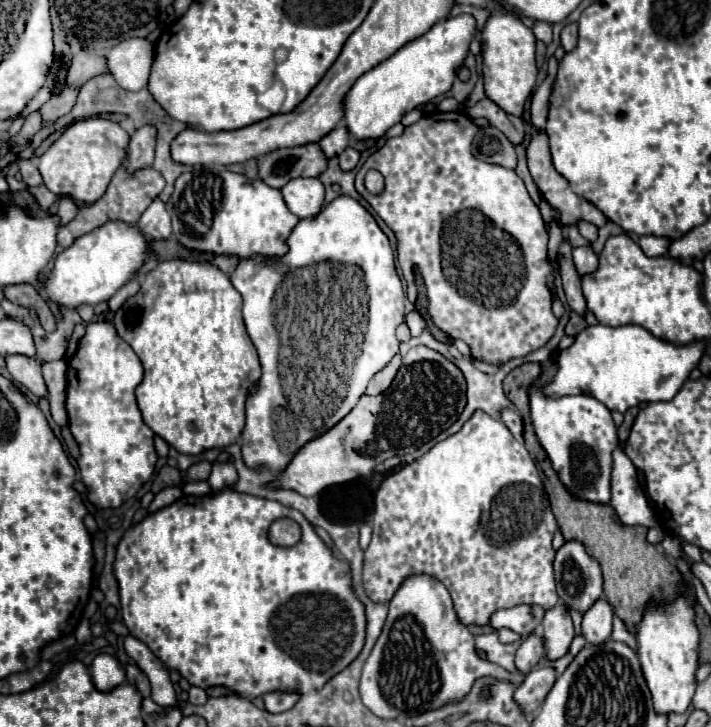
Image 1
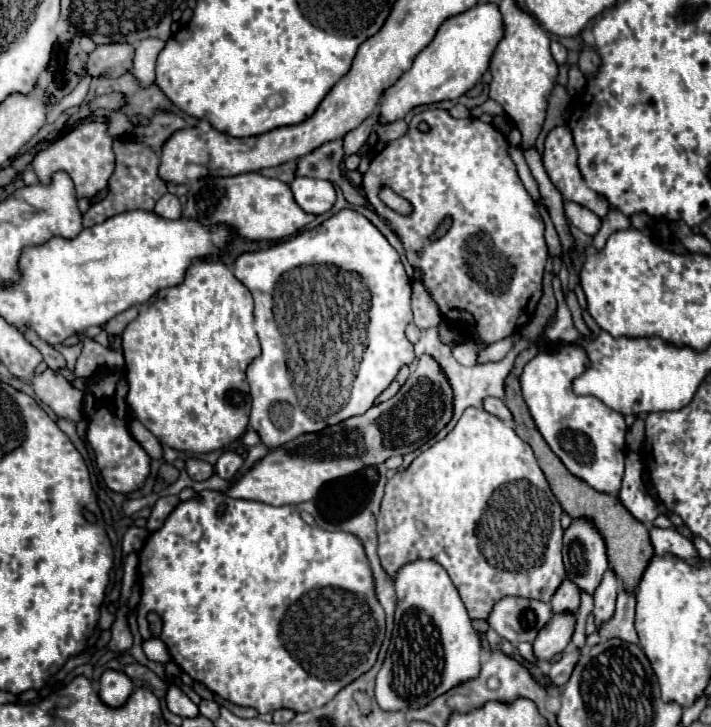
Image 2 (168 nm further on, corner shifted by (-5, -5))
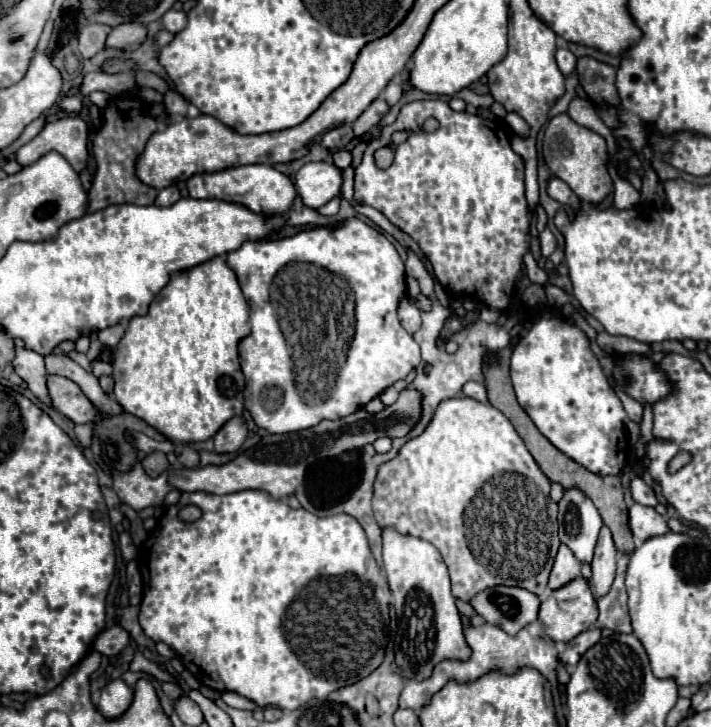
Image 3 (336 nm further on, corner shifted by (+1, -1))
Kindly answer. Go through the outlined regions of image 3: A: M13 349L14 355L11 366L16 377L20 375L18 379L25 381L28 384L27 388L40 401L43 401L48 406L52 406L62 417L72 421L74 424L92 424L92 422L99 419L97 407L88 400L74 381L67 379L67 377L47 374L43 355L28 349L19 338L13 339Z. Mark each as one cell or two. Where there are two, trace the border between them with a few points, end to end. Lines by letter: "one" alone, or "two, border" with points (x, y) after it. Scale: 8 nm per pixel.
A: two, border (47, 374), (45, 386), (51, 405)

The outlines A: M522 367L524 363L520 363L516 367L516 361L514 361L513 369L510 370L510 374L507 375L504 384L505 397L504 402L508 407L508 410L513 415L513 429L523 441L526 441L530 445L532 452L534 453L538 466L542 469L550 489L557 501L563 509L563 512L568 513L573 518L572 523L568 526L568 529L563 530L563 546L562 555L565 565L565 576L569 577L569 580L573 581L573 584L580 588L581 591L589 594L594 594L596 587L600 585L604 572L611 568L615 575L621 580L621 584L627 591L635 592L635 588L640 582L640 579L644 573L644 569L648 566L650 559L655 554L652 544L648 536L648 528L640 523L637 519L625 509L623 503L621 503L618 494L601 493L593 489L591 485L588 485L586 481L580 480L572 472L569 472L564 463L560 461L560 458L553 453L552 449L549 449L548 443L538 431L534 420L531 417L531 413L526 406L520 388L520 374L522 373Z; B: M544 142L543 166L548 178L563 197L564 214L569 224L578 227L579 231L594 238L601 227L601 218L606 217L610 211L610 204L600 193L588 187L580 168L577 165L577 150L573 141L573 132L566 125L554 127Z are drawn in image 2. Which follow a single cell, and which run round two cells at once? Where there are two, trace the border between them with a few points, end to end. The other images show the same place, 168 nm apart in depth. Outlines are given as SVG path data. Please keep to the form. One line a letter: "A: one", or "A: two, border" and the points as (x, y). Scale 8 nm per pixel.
A: two, border (573, 519), (586, 515), (592, 520), (603, 537), (610, 567)
B: two, border (563, 200), (573, 200), (589, 208), (600, 218)

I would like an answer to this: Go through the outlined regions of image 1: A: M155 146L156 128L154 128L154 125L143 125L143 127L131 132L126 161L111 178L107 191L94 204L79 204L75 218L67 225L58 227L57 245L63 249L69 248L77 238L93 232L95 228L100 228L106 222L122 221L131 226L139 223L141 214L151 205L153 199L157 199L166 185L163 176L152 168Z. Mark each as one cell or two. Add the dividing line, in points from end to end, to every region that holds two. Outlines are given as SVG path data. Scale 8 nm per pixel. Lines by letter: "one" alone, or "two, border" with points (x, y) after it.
A: two, border (124, 165), (123, 167), (128, 173), (134, 173), (137, 170), (151, 167)

